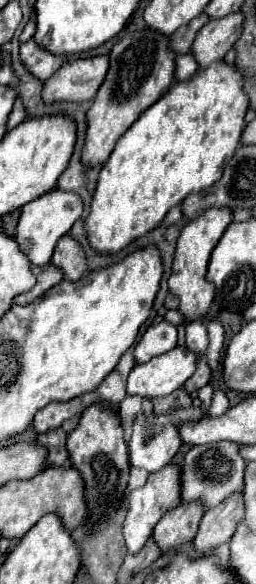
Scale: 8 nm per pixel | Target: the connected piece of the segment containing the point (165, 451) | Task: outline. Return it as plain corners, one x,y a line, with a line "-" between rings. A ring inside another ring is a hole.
190,406
190,408
176,408
168,414
156,414
146,412
146,414
138,414
132,422
132,436
128,442
128,456
130,456
130,464
136,468
144,468
148,472
158,472
162,466
166,466
172,456
180,450
182,446
182,438
180,438
180,426
186,422
198,422
206,416
204,406

